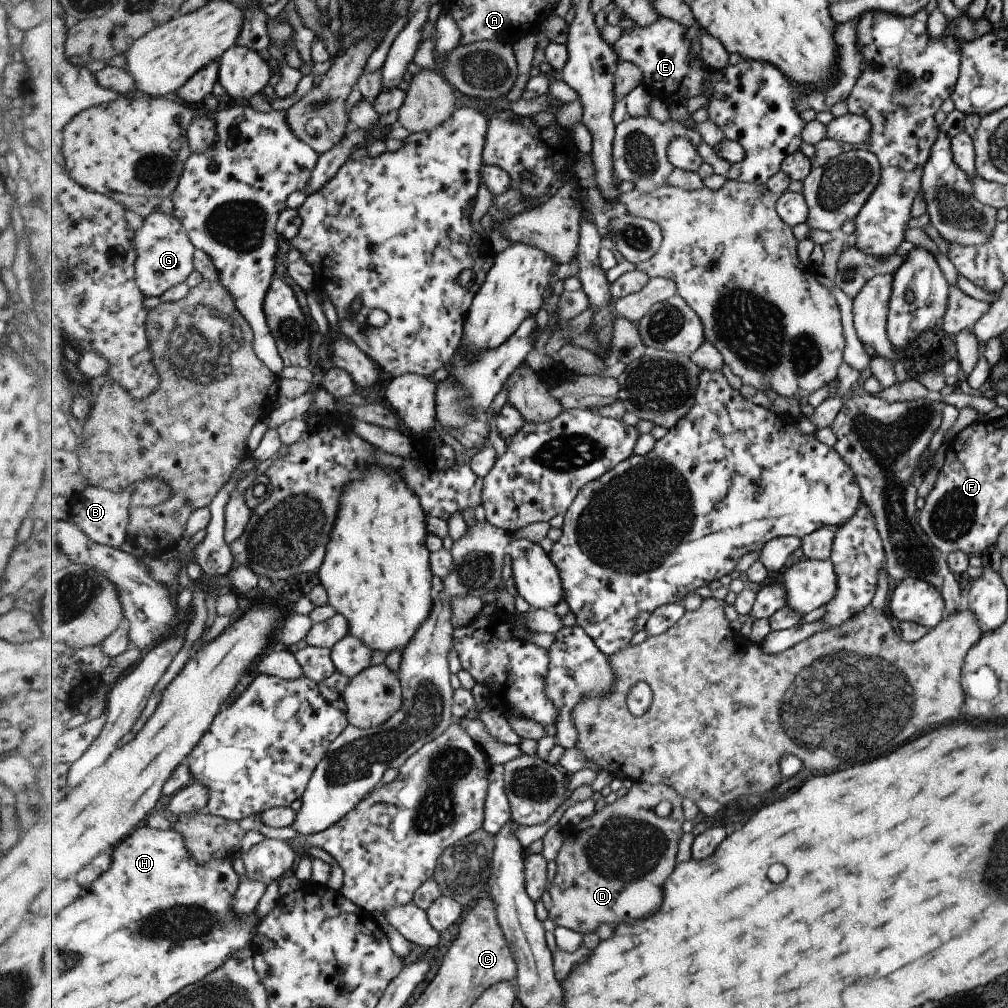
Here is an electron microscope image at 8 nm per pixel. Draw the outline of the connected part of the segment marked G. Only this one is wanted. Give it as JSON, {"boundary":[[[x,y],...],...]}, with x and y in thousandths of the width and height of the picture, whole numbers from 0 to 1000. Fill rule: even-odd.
{"boundary":[[[154,210],[144,215],[142,224],[135,228],[136,280],[145,294],[162,294],[169,286],[185,280],[193,266],[193,248],[188,231],[182,221],[173,212]]]}

